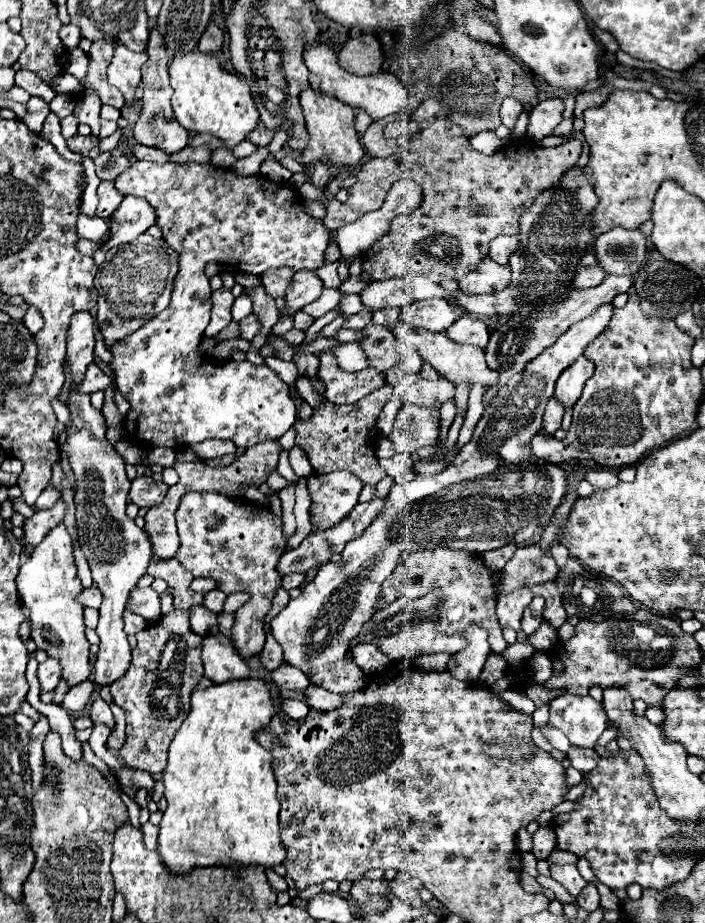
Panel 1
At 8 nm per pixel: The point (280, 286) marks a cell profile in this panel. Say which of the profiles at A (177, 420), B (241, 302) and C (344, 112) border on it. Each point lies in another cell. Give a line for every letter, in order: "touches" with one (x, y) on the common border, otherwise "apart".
A: touches (277, 267)
B: apart
C: apart

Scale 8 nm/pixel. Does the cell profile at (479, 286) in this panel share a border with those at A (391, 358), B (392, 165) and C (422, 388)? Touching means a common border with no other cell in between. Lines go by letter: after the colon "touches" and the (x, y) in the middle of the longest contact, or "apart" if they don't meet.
A: apart
B: touches (473, 269)
C: apart

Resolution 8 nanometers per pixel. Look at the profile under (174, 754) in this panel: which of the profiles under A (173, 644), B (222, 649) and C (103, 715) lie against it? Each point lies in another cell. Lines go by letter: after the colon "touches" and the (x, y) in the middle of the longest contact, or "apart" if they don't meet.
A: touches (177, 730)
B: touches (231, 679)
C: apart

